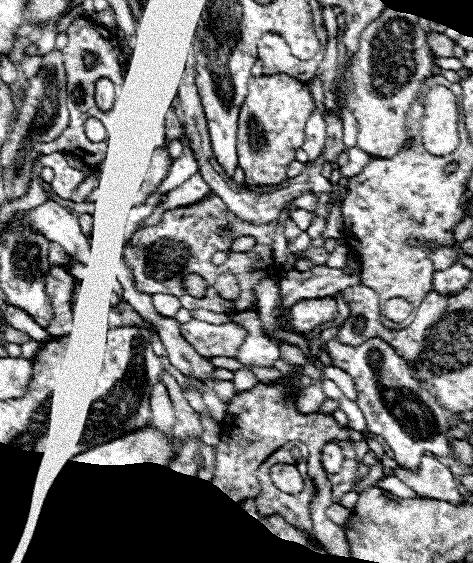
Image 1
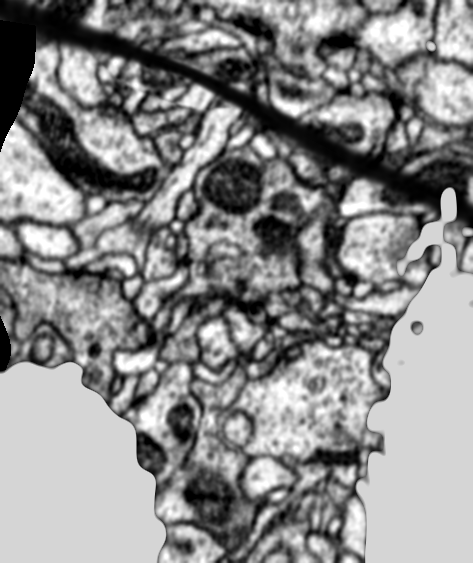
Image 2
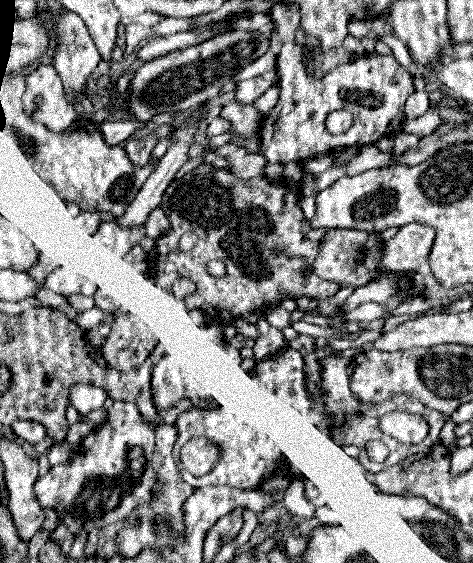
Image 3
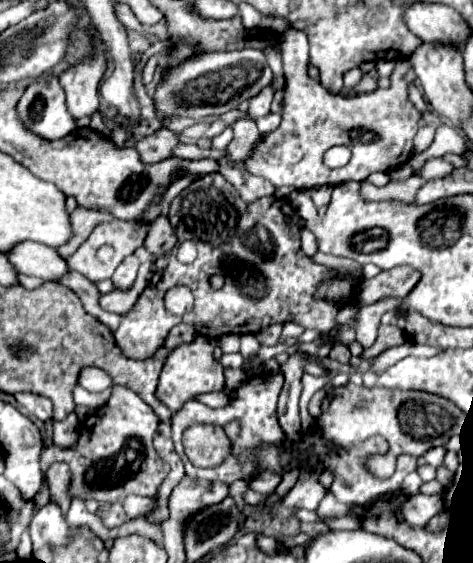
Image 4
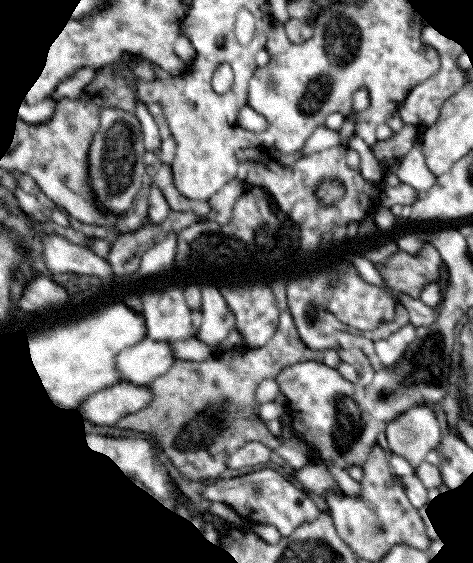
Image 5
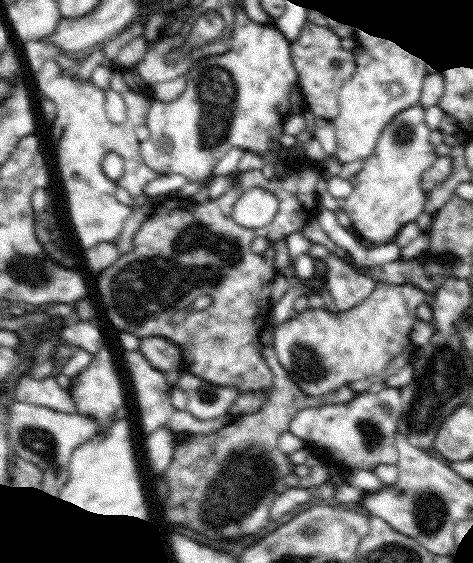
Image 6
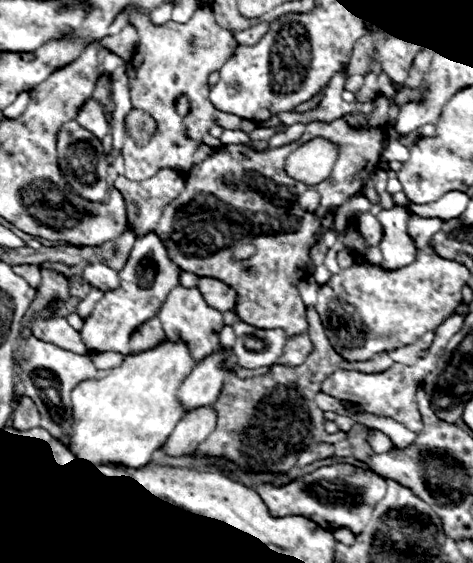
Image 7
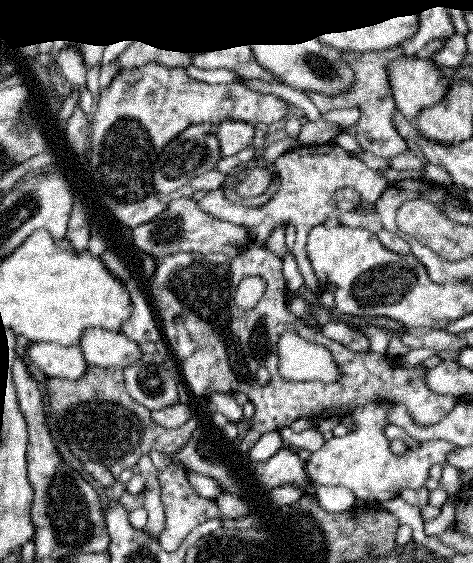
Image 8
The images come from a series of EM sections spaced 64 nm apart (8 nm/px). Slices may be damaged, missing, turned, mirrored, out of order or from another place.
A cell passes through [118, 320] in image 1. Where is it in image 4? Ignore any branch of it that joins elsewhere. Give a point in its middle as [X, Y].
[154, 149]

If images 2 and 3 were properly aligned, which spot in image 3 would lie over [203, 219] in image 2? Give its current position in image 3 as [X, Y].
[169, 232]

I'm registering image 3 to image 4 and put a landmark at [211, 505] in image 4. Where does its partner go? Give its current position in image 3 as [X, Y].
[220, 512]

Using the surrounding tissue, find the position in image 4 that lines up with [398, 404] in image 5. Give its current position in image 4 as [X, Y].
[155, 524]

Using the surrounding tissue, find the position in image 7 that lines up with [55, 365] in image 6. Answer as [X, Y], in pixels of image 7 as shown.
[66, 301]

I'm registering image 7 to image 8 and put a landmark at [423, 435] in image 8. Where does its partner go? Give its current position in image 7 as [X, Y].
[442, 107]

